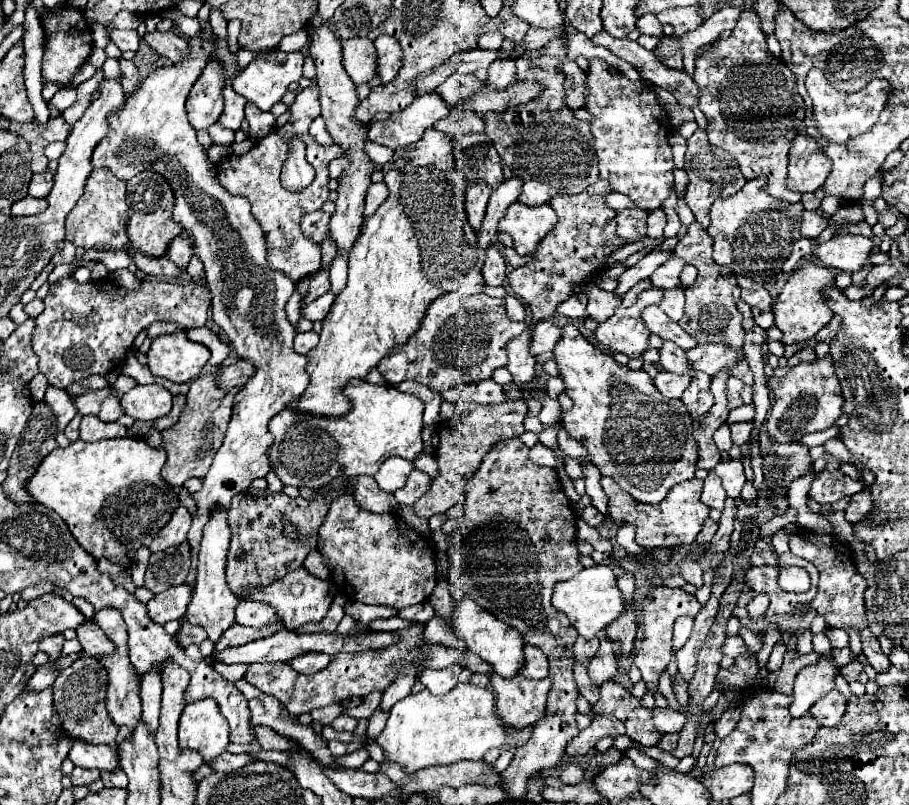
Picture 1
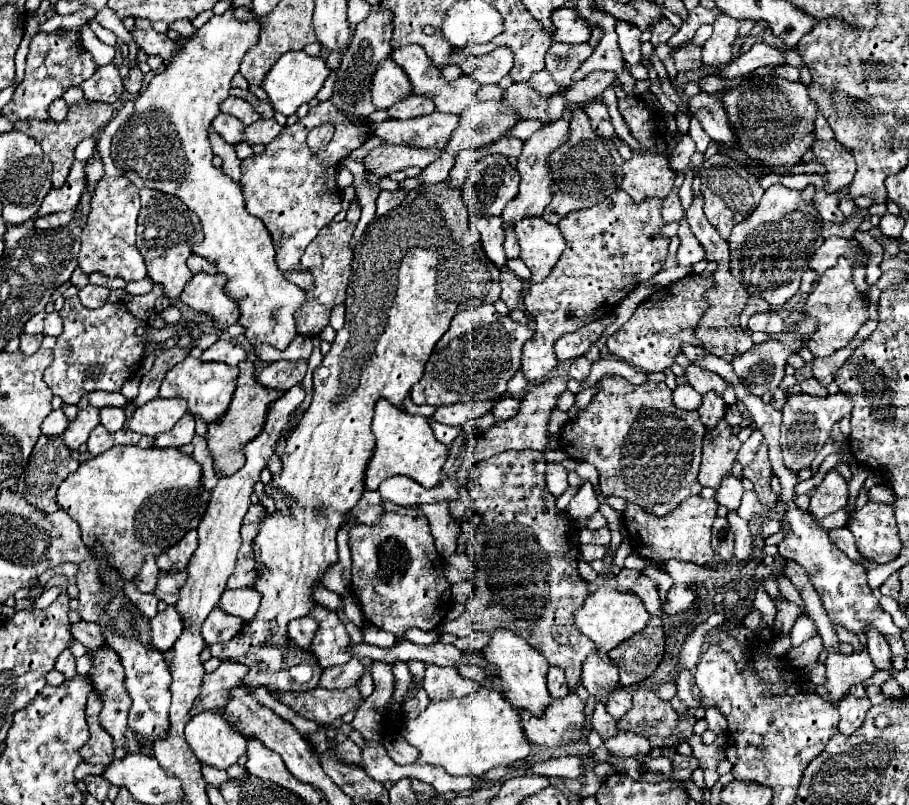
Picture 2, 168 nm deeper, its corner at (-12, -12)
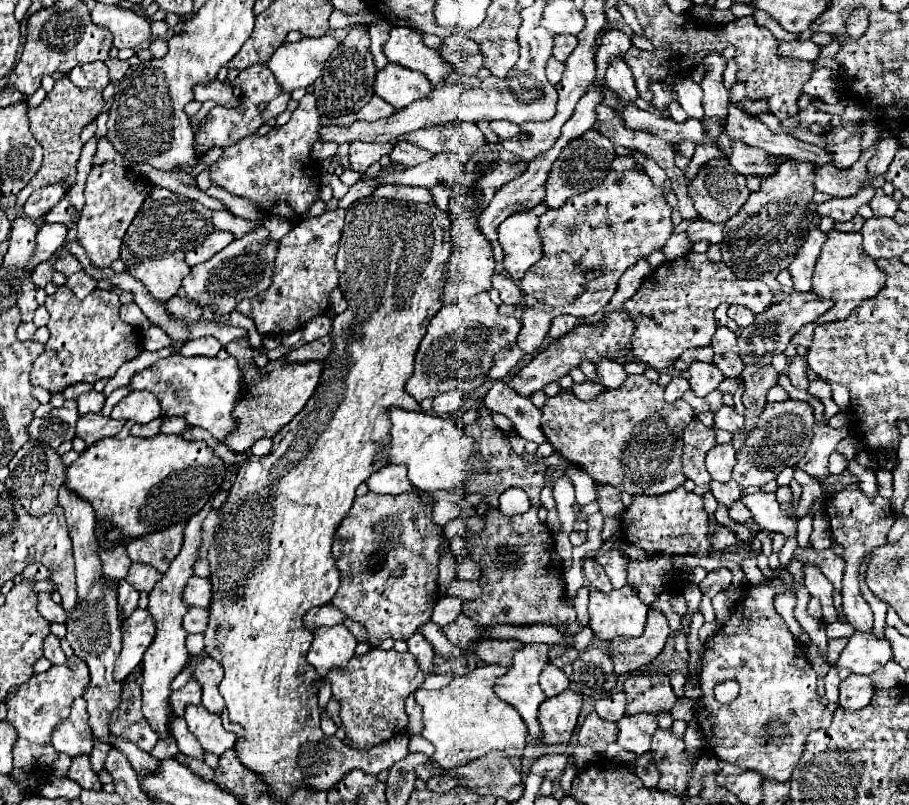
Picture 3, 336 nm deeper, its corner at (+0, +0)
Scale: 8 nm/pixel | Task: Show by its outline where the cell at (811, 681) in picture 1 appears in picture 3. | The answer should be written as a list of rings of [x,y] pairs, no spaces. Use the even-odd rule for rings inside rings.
[[[868,630],[850,638],[836,662],[836,668],[848,668],[854,674],[872,674],[892,658],[890,640],[876,638],[872,630]]]

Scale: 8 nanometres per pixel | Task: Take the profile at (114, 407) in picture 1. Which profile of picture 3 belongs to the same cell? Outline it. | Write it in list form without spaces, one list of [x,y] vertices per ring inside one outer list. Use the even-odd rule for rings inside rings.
[[[96,390],[84,392],[82,396],[78,396],[76,404],[78,404],[78,414],[80,416],[84,416],[88,412],[100,412],[102,406],[104,406],[104,394],[100,394]]]

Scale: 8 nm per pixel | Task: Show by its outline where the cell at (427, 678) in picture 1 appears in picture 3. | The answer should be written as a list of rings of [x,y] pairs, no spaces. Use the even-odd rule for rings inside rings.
[[[416,632],[412,638],[406,640],[406,644],[408,644],[408,652],[416,656],[420,668],[424,668],[426,672],[430,672],[430,670],[432,670],[432,660],[434,660],[434,648],[432,648],[432,644],[424,638],[424,634]]]

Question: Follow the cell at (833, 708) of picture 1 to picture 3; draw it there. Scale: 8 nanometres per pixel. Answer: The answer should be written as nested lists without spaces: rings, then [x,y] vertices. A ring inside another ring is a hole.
[[[850,674],[846,680],[842,680],[840,684],[840,706],[844,710],[860,710],[864,706],[868,706],[868,702],[872,700],[874,694],[874,684],[870,676],[862,676],[862,674]]]

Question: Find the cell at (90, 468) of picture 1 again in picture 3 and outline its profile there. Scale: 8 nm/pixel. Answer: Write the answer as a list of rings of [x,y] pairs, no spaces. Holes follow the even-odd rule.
[[[176,434],[126,440],[104,438],[66,468],[66,486],[88,500],[98,518],[122,530],[122,540],[166,528],[200,512],[226,480],[226,464],[206,442],[186,442]]]

